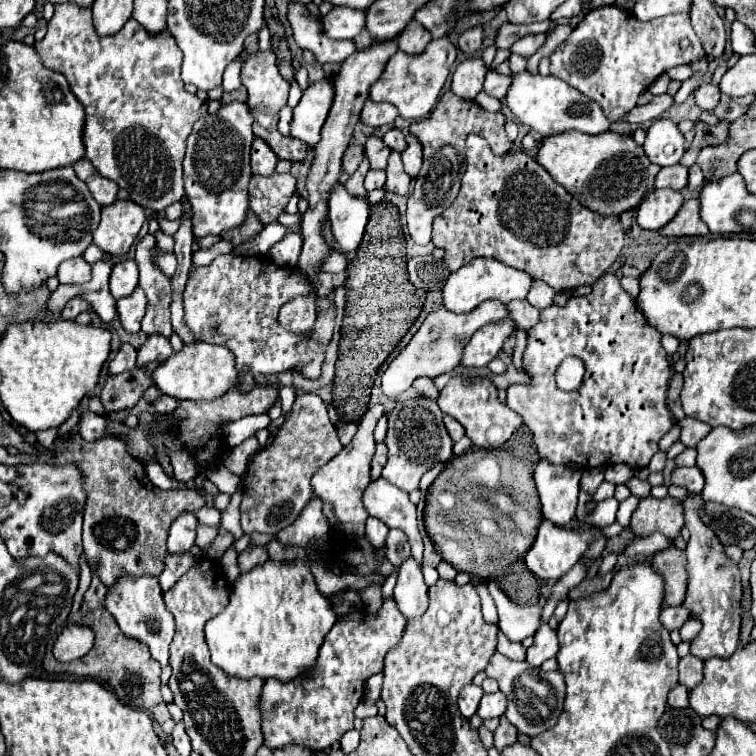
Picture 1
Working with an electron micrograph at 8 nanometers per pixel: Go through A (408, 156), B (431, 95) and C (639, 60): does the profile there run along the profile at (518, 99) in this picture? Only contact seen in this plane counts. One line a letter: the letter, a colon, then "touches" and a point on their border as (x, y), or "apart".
A: apart
B: apart
C: touches (584, 94)

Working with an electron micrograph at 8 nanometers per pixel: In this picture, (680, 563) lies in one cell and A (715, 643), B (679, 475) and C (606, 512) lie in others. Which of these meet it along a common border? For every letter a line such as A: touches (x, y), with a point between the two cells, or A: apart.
A: touches (687, 576)
B: apart
C: apart

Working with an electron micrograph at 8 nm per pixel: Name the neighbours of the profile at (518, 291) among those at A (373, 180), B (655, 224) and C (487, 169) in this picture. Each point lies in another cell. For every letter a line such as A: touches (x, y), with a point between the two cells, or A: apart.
A: apart
B: apart
C: touches (496, 260)

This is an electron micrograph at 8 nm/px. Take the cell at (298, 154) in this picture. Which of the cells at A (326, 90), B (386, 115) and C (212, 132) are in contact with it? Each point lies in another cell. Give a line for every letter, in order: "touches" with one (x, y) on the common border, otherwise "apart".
A: touches (301, 140)
B: apart
C: touches (253, 119)

